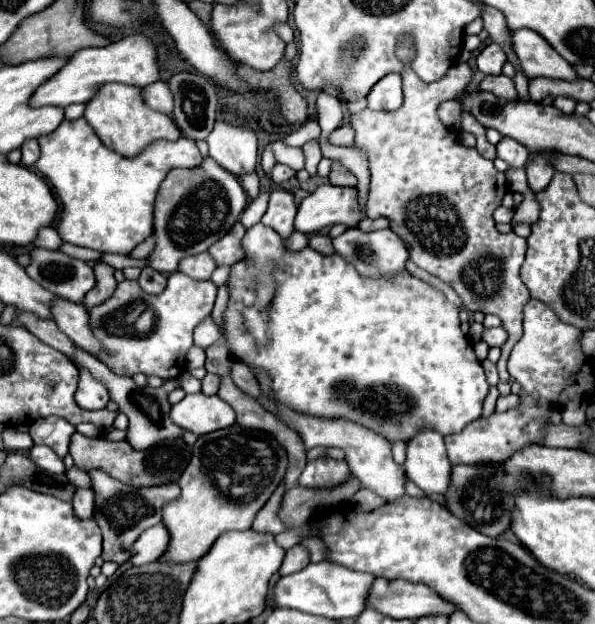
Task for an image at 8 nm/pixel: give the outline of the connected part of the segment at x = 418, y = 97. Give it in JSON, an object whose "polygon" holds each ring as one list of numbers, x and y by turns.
{"polygon":[[410,36,399,37,396,50,397,56,405,63,402,70,402,88,404,88,404,104,398,110,370,110,364,108,358,114,350,116,350,124,356,130,354,146,368,152,370,160,370,194,366,204,368,218,388,218,390,228,398,234,410,250,410,260,420,266,422,270,434,274,436,278,444,280,454,288,454,292,462,298,464,308,470,312,484,312,494,314,502,320,502,328,508,332,508,340,502,346,502,356,498,360,498,374,500,382,508,382,510,374,506,372,506,360,510,356,512,346,522,338,522,318,524,306,530,300,530,292,520,280,520,266,526,256,526,240,516,236,514,232,502,234,494,226,492,212,502,204,502,196,506,194,506,178,504,172,498,172,492,160,486,160,476,152,476,148,468,148,454,140,454,130,448,130,438,120,438,106,444,100,458,98,470,78,472,70,468,64,454,64,448,72,436,82,422,82,412,74,409,63,415,56,414,43]]}

